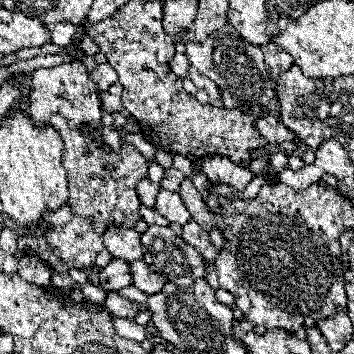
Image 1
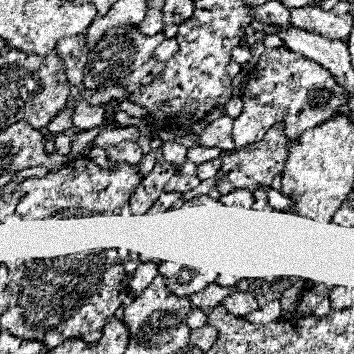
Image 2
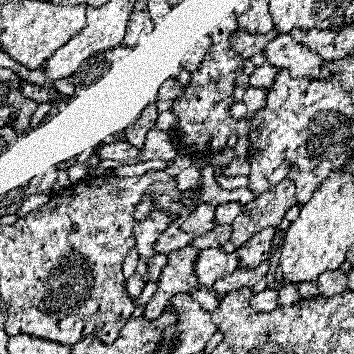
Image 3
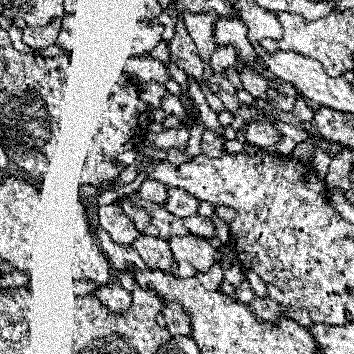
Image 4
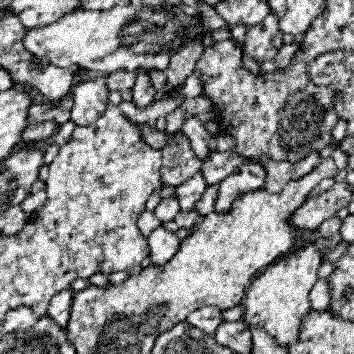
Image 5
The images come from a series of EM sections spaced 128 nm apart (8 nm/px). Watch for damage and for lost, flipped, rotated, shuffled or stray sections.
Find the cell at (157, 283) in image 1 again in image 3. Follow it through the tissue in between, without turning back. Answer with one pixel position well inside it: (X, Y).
(241, 279)

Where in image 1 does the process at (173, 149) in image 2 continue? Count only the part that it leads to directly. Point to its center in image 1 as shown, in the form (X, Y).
(172, 178)

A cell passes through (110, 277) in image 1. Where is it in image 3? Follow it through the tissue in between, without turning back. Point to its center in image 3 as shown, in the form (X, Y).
(268, 301)

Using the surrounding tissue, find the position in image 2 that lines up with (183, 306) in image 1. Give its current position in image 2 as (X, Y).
(169, 318)

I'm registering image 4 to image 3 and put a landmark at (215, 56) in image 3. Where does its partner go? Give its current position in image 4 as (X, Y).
(180, 44)

